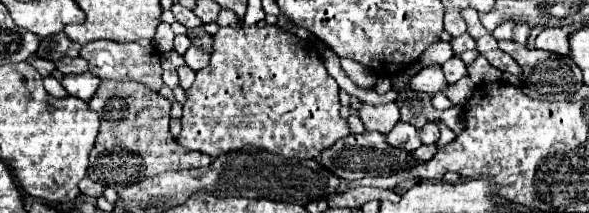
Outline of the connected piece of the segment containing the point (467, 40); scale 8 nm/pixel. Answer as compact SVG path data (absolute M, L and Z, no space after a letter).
M462 33L460 37L454 37L450 43L452 43L452 49L454 49L456 55L460 55L466 49L476 49L476 43L468 33Z

